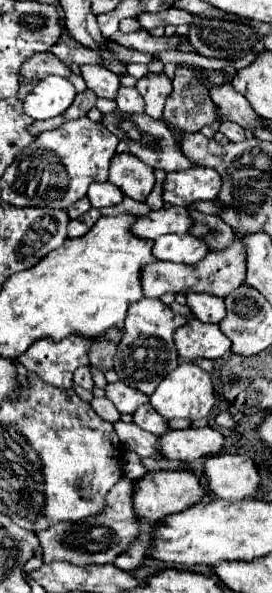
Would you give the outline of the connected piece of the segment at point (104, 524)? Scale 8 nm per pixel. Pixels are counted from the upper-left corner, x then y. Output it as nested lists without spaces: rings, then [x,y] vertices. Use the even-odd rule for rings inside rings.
[[[123,476],[107,494],[107,502],[99,514],[85,518],[83,522],[59,522],[55,526],[49,526],[47,530],[37,532],[35,536],[39,538],[39,544],[43,548],[43,562],[69,562],[75,566],[111,564],[123,550],[129,548],[129,544],[139,534],[139,524],[131,506],[131,496],[133,482]]]

